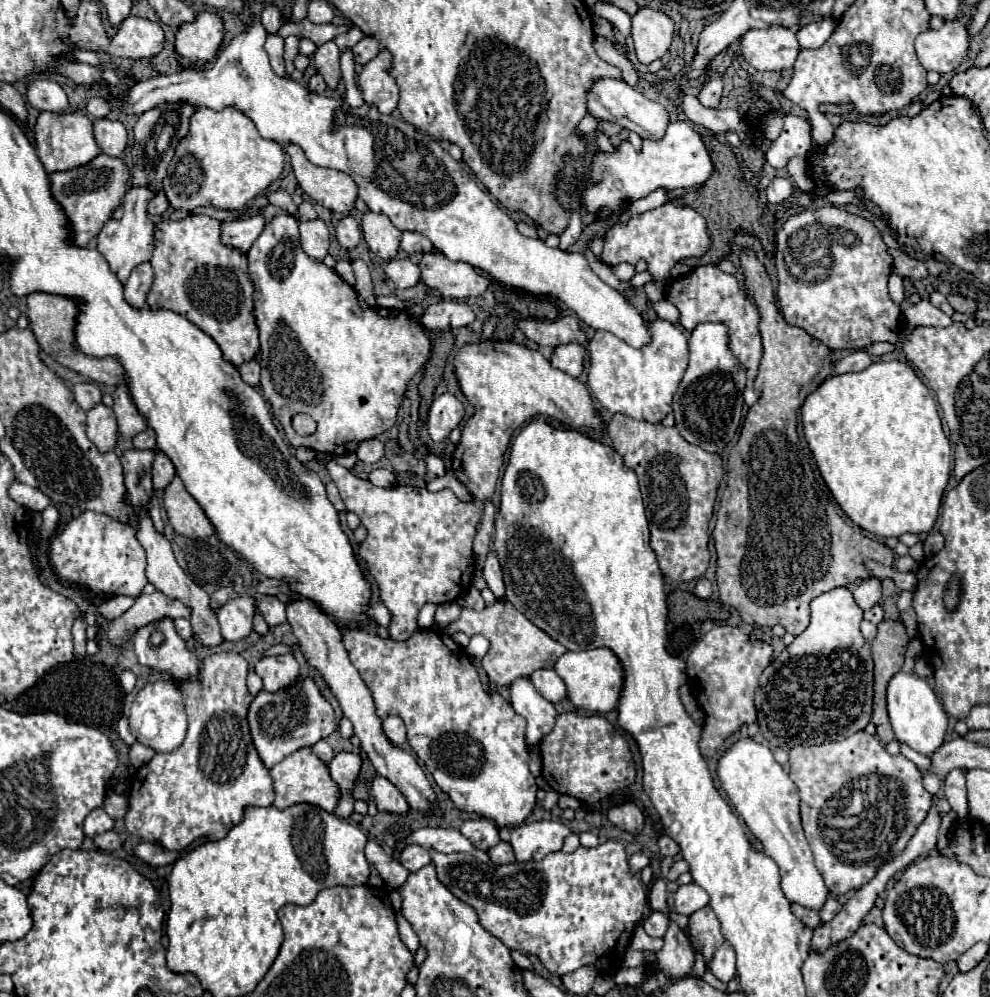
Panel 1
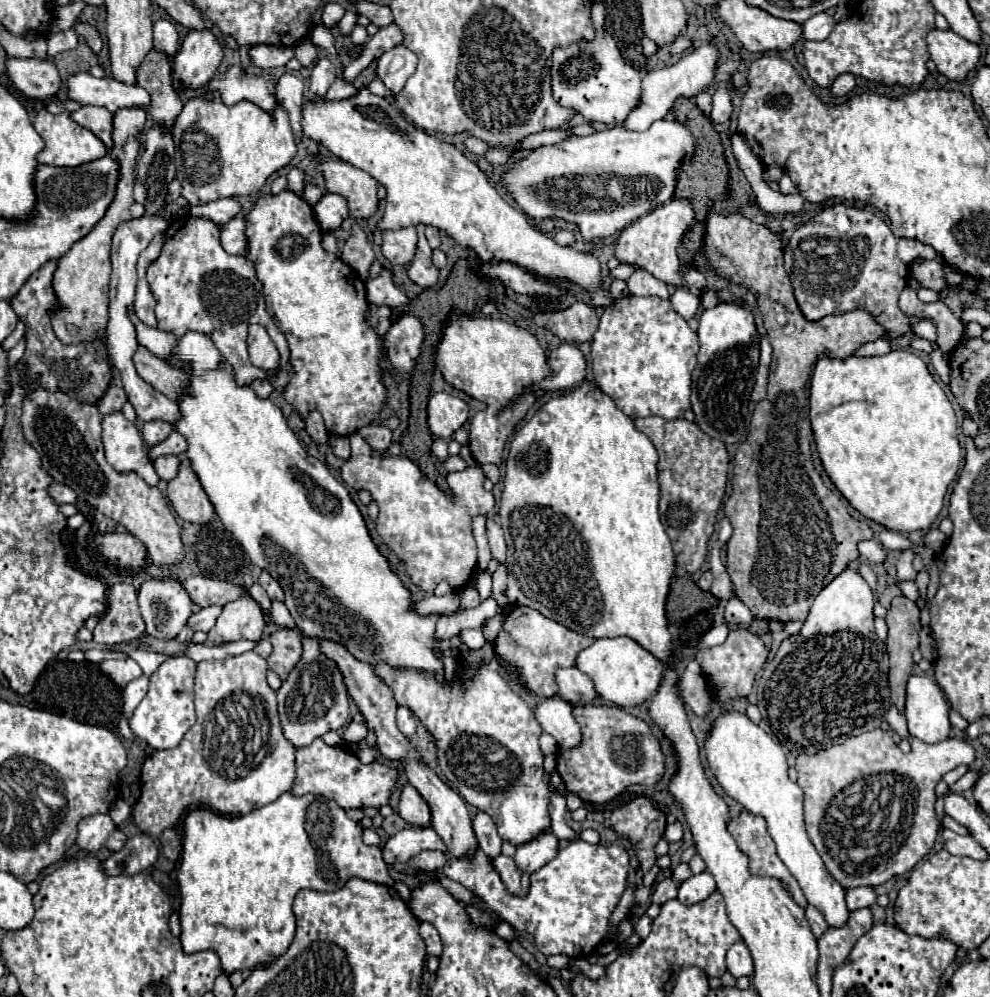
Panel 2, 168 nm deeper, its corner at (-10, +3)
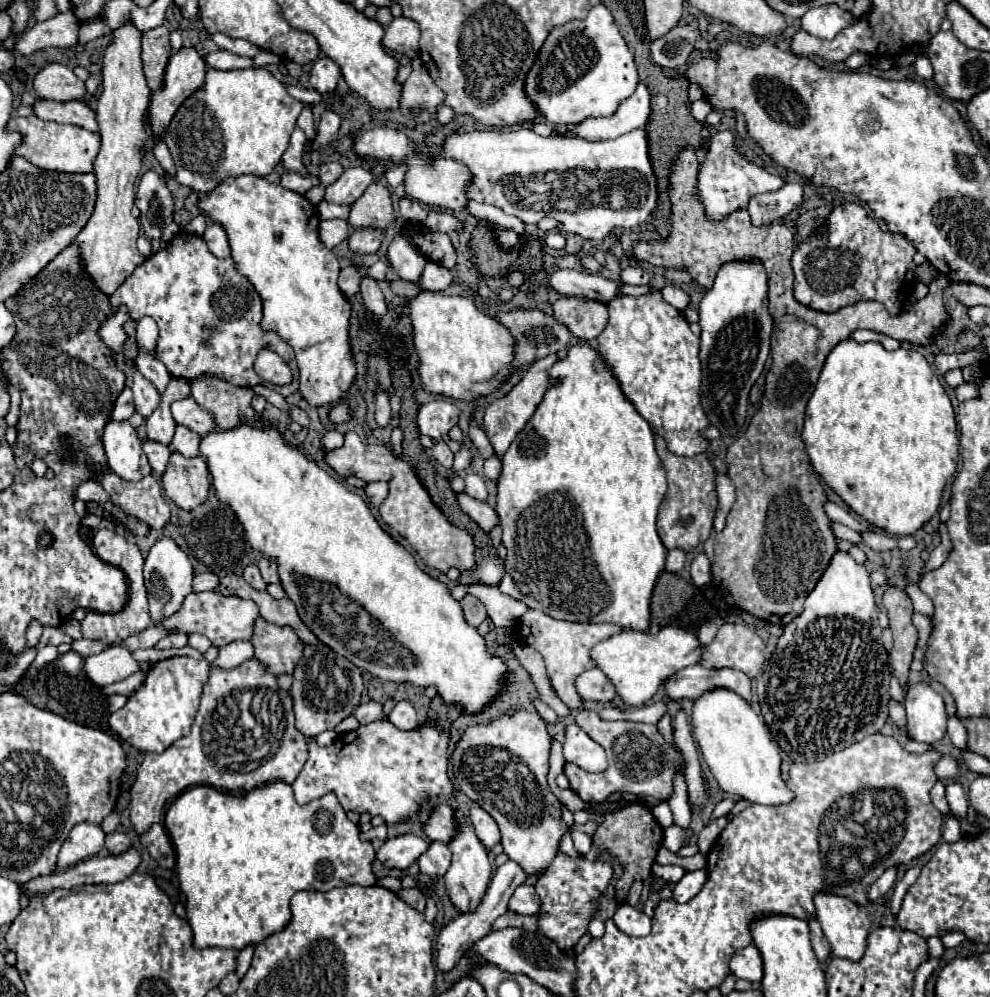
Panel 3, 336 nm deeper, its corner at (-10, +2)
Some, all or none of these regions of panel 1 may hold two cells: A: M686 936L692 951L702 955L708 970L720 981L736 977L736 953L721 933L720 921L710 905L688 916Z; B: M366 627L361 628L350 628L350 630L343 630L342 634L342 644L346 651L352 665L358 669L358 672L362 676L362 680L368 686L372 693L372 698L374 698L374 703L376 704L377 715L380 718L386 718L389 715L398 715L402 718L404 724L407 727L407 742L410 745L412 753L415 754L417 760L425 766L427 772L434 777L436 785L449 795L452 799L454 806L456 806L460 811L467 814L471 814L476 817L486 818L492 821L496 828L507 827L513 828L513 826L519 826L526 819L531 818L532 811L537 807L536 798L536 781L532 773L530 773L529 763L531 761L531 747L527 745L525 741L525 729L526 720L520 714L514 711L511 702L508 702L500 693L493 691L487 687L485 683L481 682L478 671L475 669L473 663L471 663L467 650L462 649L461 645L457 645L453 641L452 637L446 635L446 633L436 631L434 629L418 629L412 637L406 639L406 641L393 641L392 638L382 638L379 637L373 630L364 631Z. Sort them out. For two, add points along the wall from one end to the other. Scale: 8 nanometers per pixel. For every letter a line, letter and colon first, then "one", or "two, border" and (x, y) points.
A: two, border (725, 941), (712, 954), (708, 966)
B: one

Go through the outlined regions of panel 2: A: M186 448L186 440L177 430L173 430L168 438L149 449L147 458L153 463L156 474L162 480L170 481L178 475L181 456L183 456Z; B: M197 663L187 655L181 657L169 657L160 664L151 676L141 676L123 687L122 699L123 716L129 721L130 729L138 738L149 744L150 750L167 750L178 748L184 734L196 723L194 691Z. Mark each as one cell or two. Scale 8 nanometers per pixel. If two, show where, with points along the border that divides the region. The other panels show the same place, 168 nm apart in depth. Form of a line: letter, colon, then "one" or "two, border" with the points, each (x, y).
A: two, border (180, 456), (178, 454), (162, 455), (153, 463)
B: two, border (149, 676), (146, 692), (133, 710), (129, 720)

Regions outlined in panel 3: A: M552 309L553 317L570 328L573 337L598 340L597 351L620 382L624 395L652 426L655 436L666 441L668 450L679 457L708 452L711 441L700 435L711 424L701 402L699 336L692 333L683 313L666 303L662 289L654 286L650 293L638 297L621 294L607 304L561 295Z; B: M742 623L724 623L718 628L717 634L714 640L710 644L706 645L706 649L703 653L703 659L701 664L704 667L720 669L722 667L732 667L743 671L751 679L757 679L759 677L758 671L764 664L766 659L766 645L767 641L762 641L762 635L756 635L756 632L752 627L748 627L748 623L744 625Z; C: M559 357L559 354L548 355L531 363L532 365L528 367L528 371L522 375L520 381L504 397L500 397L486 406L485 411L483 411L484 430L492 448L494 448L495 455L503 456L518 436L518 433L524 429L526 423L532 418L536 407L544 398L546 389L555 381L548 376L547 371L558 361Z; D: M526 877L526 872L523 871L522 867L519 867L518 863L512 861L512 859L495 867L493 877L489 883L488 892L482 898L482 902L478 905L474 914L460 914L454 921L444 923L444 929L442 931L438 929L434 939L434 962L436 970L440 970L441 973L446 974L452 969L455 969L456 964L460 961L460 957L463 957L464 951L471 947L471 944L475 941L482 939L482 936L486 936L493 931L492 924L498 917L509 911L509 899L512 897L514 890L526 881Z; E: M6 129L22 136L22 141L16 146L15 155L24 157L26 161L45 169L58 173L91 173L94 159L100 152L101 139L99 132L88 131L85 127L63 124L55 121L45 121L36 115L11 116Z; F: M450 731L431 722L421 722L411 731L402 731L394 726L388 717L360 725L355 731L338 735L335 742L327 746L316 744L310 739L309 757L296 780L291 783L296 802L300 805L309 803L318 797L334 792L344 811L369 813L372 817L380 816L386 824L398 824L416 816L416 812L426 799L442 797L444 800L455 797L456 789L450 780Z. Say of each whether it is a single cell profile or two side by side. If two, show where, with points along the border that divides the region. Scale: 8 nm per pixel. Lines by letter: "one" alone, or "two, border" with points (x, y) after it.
A: two, border (607, 304), (607, 322), (597, 335), (597, 338)
B: one
C: one
D: one
E: one
F: one

